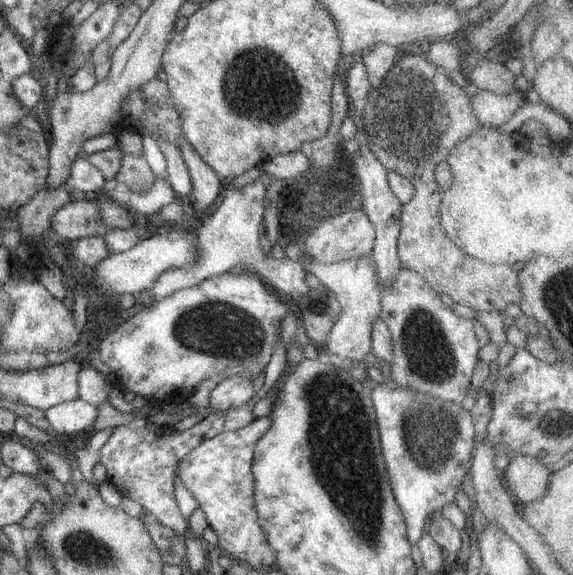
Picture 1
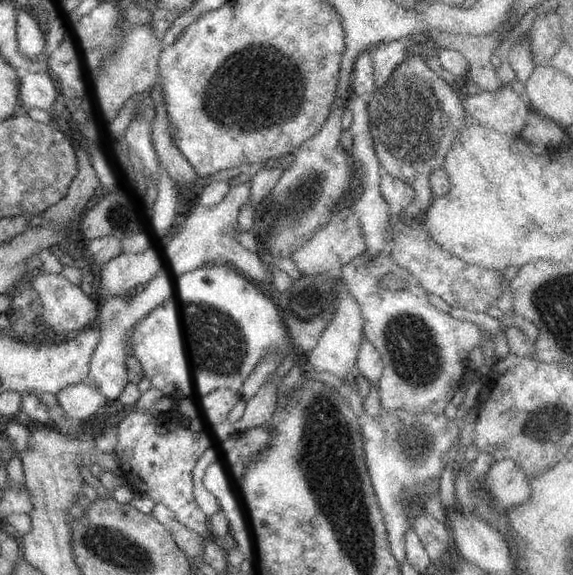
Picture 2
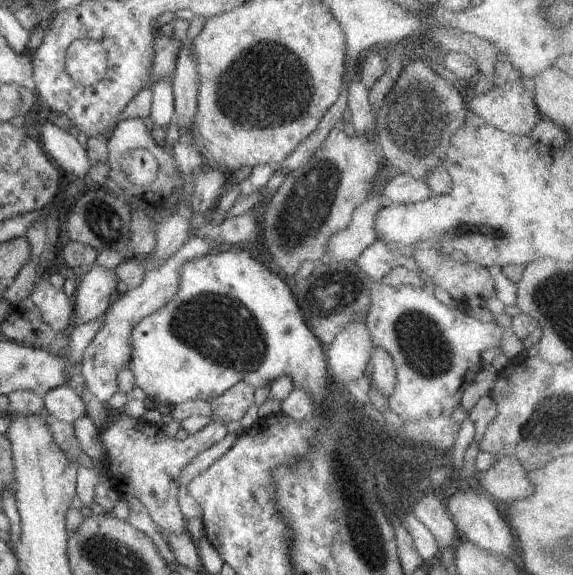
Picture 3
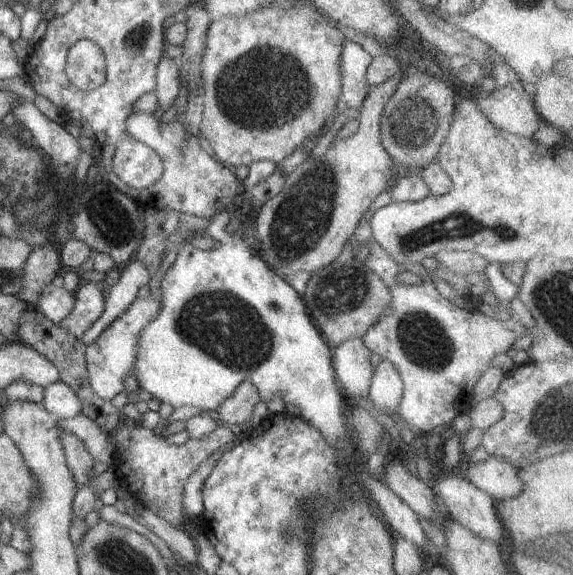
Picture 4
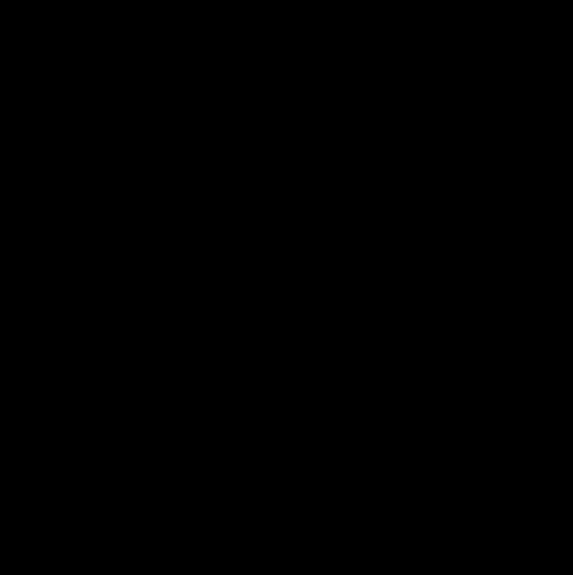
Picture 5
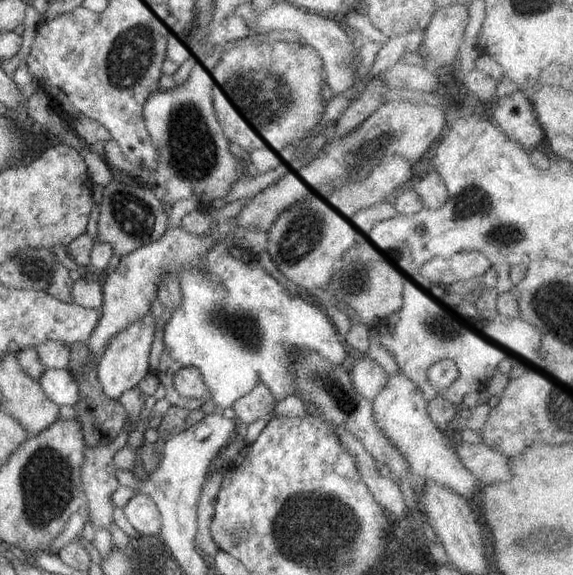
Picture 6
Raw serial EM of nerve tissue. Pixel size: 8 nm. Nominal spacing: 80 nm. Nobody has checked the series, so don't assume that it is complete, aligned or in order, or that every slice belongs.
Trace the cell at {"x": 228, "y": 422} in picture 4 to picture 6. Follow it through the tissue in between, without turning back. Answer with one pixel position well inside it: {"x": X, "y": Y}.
{"x": 259, "y": 403}

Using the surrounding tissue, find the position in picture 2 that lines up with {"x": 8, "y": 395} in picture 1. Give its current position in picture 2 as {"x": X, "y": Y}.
{"x": 19, "y": 378}

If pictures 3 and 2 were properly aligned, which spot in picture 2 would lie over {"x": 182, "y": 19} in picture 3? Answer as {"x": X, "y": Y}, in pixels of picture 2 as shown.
{"x": 163, "y": 26}

